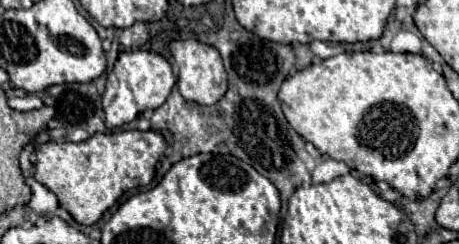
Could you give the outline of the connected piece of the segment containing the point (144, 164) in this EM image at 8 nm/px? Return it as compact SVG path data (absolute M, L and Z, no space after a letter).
M107 131L96 133L82 143L50 141L36 147L34 179L58 197L60 207L64 207L76 223L94 225L126 191L152 183L156 163L164 149L166 141L156 131Z

